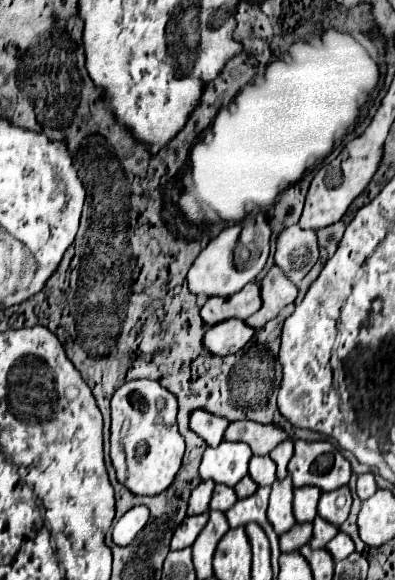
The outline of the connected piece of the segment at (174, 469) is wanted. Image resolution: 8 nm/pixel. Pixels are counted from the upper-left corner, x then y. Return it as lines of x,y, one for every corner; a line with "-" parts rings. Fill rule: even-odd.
136,379
124,383
112,397
112,435
110,457
116,467
118,481
134,495
156,495
164,491
180,469
184,455
184,437
176,425
178,401
160,383
-
156,399
164,399
164,407
156,409
-
128,425
128,429
124,429

